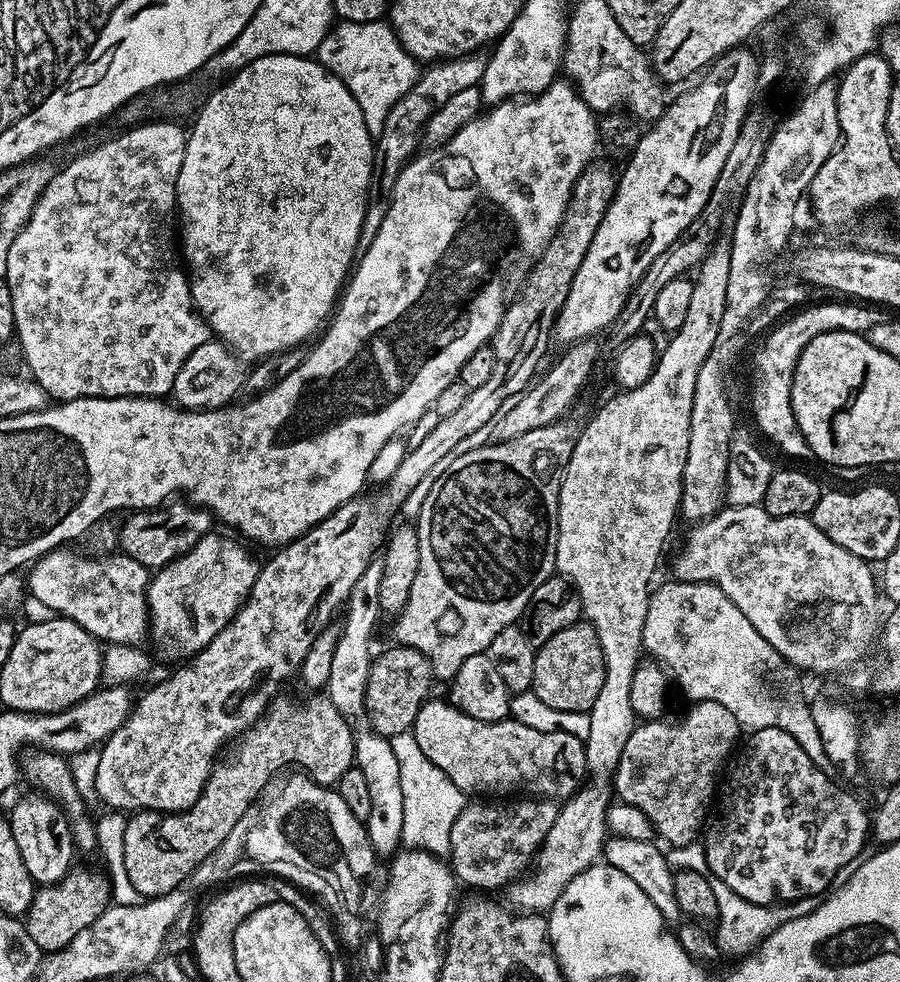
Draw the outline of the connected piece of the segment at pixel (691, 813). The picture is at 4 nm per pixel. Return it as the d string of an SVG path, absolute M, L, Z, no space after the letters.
M702 700L693 703L691 707L692 709L681 720L657 718L637 723L630 738L626 738L626 750L622 750L622 758L616 767L615 776L620 779L619 799L625 804L632 804L638 810L642 810L652 824L655 835L661 836L659 839L665 845L668 843L668 846L672 848L684 848L688 844L697 843L709 819L708 807L711 804L713 807L714 797L718 792L716 779L719 776L721 779L733 755L732 747L736 744L736 735L741 735L742 732L740 723L734 718L734 714L730 714L726 706L714 700Z

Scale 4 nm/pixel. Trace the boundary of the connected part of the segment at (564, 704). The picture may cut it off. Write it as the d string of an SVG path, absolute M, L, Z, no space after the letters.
M577 622L566 626L566 630L558 630L550 642L536 648L534 682L530 690L550 710L588 713L605 678L606 662L598 634L592 624Z

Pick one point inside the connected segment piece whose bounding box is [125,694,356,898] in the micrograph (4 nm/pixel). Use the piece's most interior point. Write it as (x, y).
(162, 849)

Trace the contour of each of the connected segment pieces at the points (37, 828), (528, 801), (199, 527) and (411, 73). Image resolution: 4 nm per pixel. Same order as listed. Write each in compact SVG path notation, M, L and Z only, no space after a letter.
M47 795L24 796L10 811L14 842L18 842L18 850L22 853L22 862L26 862L26 870L30 874L33 885L56 885L67 875L72 864L72 825L64 815L64 809Z
M512 798L505 808L491 808L488 804L472 804L465 803L462 814L458 814L458 818L454 822L454 826L450 830L450 867L461 885L469 884L472 890L492 890L488 888L507 889L508 885L515 884L529 871L530 865L533 863L534 857L539 852L540 847L544 845L544 839L550 834L550 828L554 826L554 820L558 818L560 809L555 799L545 798Z
M169 501L156 509L138 510L129 513L123 526L119 527L119 549L150 570L158 570L176 560L195 546L213 529L214 518L204 508L190 502Z
M340 20L333 23L316 47L314 56L323 68L342 81L350 94L354 94L358 106L362 106L366 130L370 130L373 138L382 134L382 126L386 126L386 114L394 110L394 102L401 100L412 89L418 75L418 61L400 45L391 23L384 20Z

